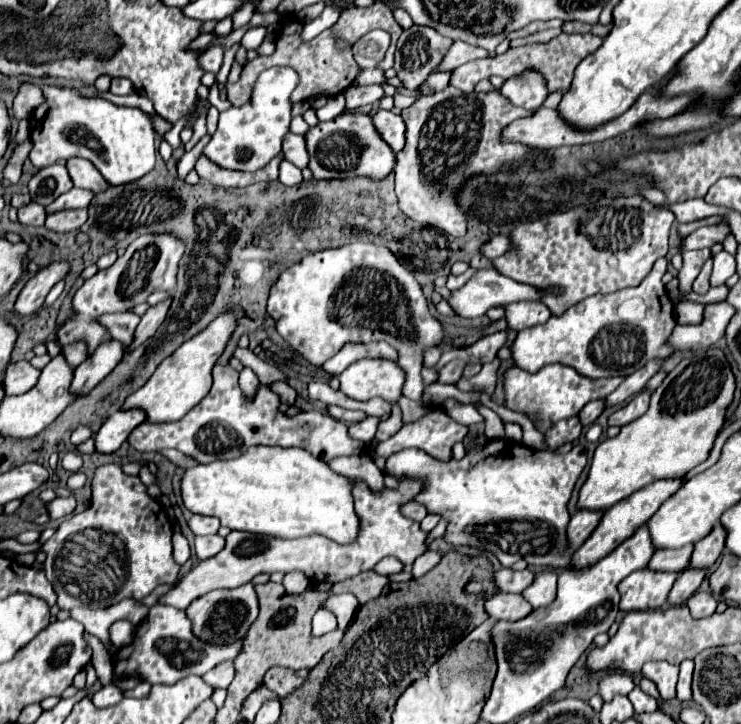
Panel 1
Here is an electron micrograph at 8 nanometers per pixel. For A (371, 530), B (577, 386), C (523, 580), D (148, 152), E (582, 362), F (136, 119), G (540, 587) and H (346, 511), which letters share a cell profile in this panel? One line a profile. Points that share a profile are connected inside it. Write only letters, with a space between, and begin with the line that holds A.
A
B
C
D F
E
G
H

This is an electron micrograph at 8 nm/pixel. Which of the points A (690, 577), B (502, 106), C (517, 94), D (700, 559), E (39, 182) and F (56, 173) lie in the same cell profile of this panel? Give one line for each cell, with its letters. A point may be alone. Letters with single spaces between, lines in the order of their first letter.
A
B
C
D
E F

